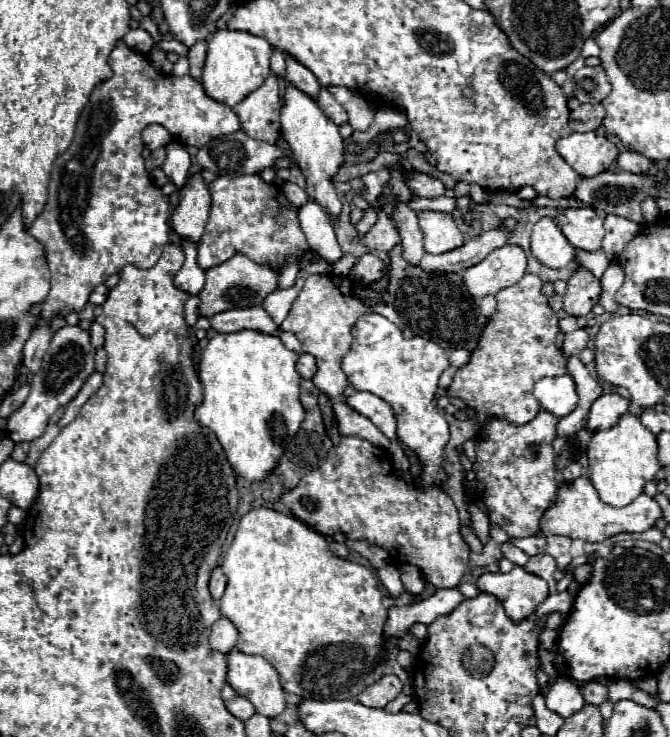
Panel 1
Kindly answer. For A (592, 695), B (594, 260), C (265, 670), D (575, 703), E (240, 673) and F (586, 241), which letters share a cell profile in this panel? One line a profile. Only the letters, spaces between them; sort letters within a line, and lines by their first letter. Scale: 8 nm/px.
A
B
C E
D
F

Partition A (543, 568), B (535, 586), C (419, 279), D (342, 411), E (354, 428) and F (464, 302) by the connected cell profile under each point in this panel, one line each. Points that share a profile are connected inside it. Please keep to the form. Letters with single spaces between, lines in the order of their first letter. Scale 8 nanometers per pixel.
A
B
C F
D E

